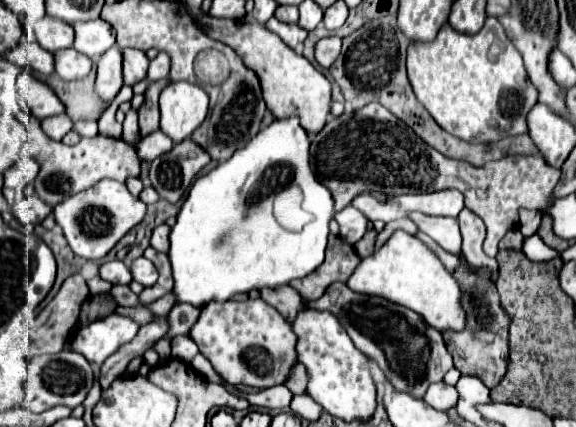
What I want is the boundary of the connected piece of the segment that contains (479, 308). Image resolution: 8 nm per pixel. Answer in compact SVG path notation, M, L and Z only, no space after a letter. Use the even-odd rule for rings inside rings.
M459 254L459 260L461 260L461 264L453 270L453 278L461 286L461 306L467 314L467 322L465 322L465 328L461 332L445 330L443 340L447 344L447 350L453 356L455 368L461 374L477 376L477 378L483 380L483 384L487 388L493 388L495 384L499 384L499 380L507 372L507 360L509 360L509 342L507 342L507 338L509 338L511 318L501 308L495 284L491 284L489 278L479 276L477 268L467 264L465 256Z

